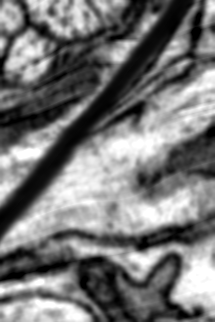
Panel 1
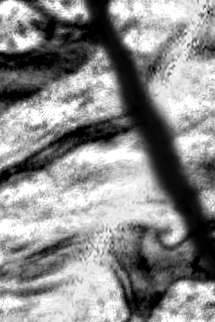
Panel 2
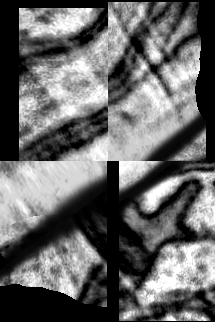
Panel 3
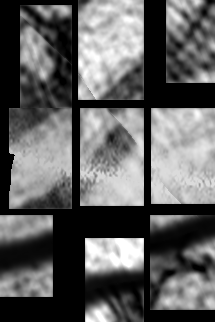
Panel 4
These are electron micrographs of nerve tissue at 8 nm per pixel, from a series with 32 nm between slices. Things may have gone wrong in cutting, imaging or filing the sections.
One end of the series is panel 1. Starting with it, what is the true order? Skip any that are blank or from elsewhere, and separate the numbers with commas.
1, 4, 2, 3

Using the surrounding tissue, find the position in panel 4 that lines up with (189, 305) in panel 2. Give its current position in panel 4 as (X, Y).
(182, 297)

